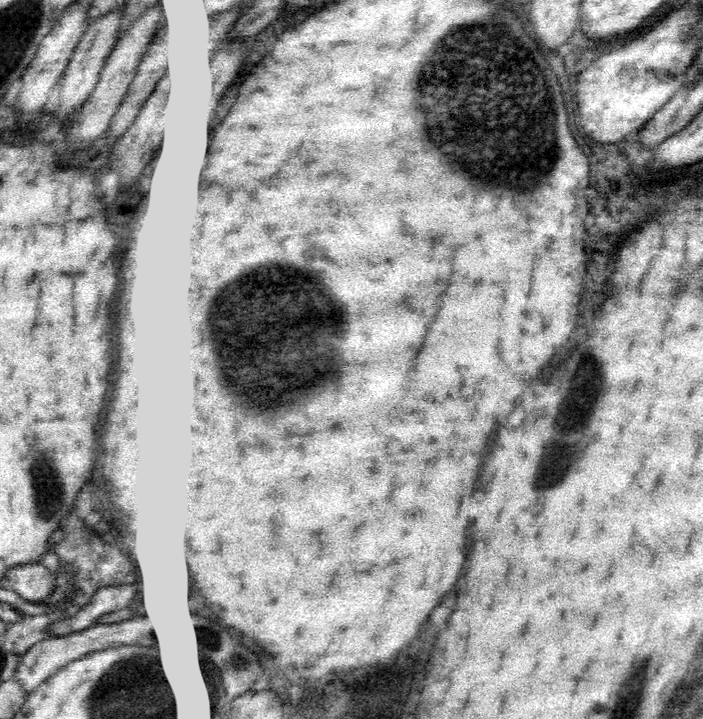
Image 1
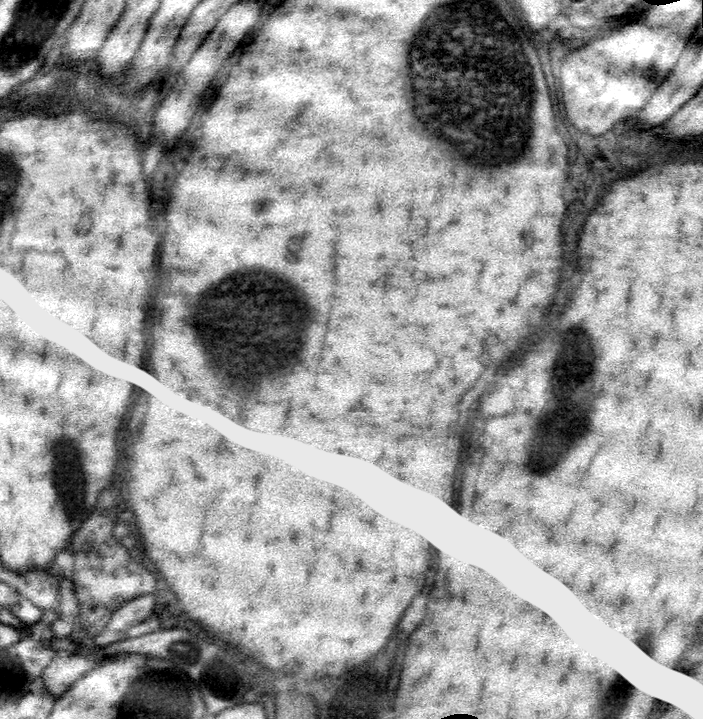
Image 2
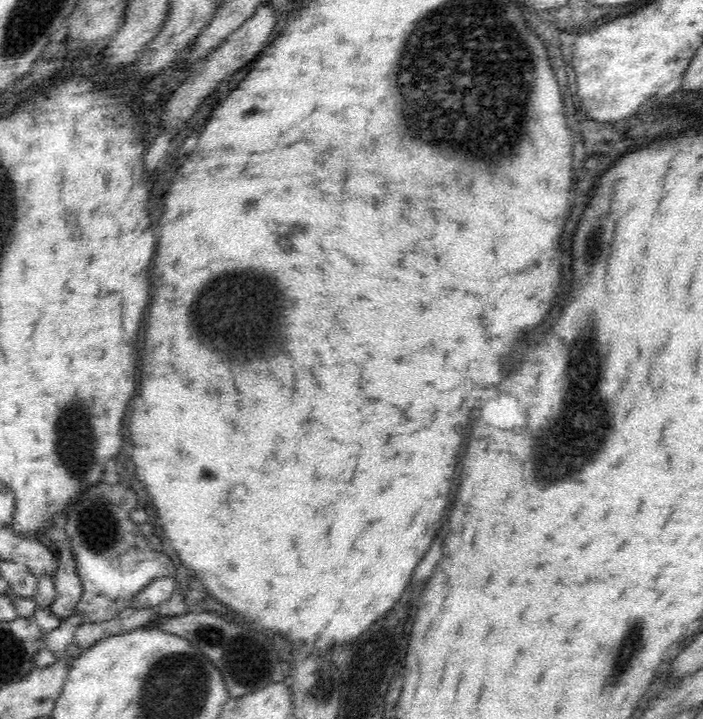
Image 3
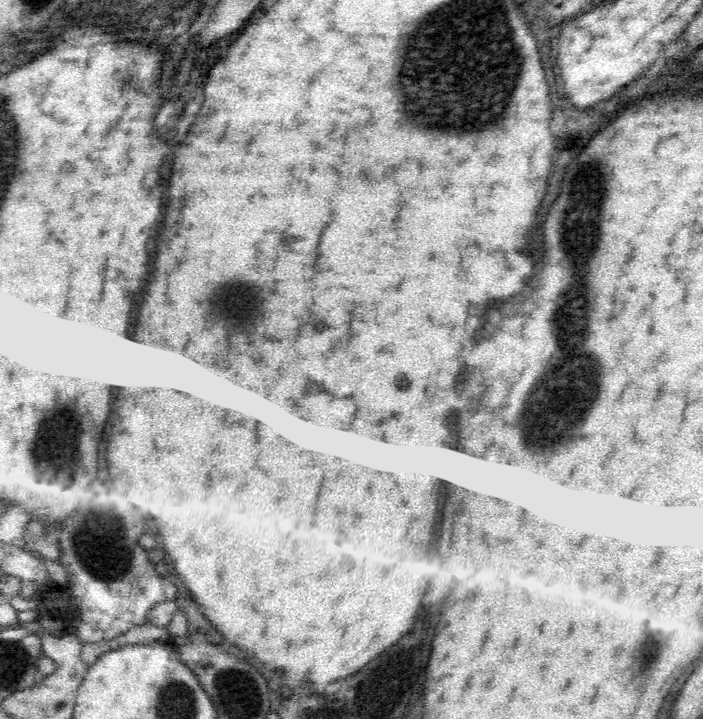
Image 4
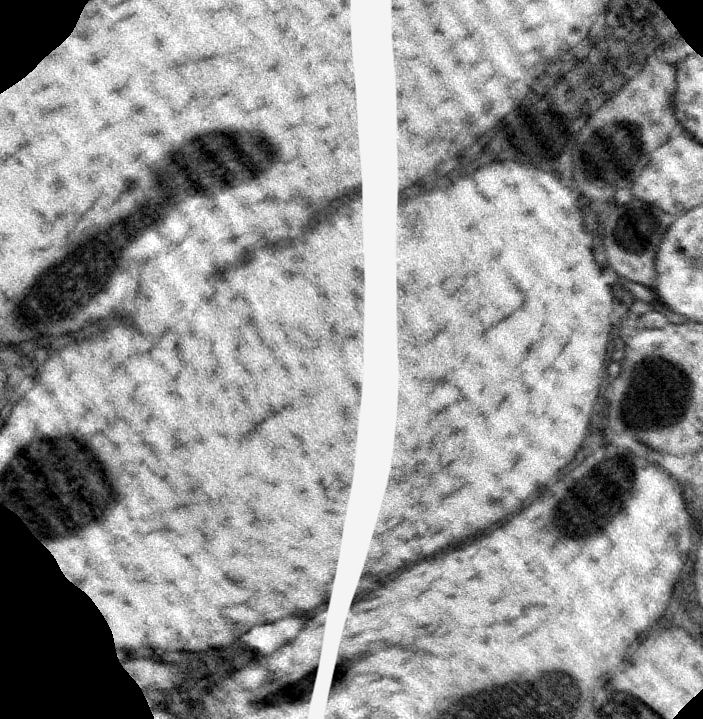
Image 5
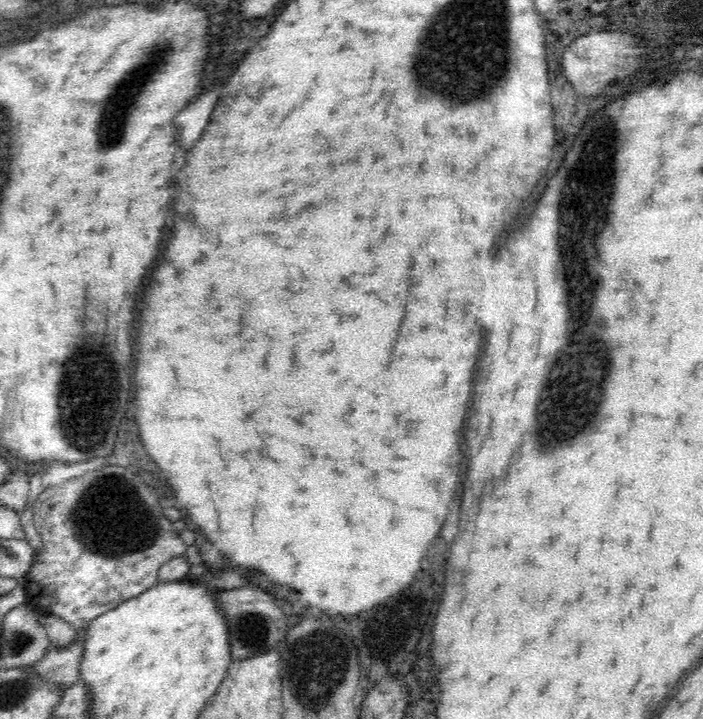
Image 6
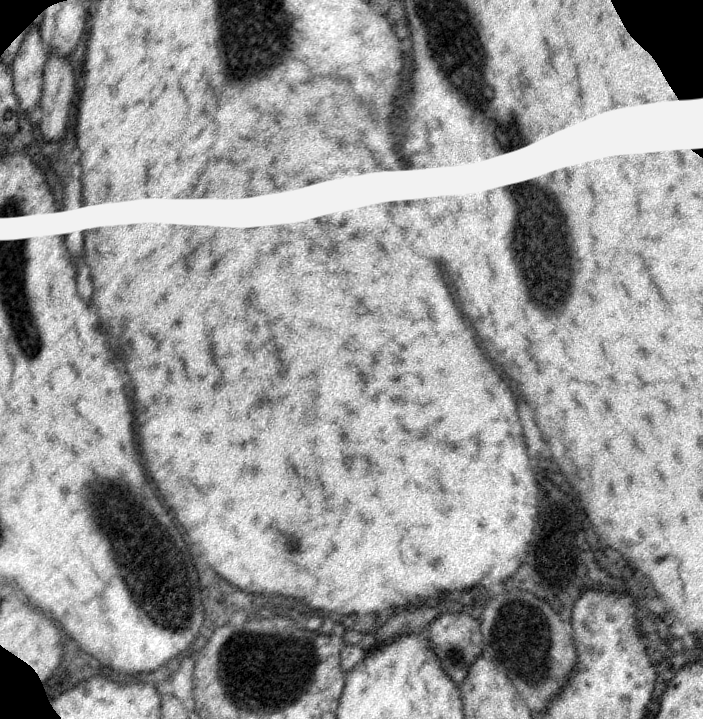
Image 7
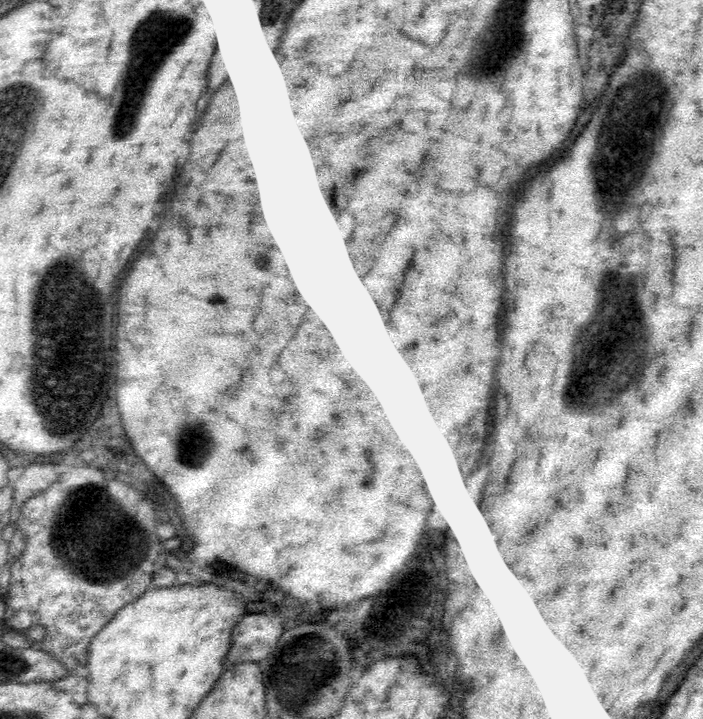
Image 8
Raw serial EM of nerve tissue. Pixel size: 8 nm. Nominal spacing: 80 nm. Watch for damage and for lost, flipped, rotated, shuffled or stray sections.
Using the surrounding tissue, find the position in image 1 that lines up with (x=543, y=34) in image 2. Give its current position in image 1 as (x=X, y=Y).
(x=563, y=42)

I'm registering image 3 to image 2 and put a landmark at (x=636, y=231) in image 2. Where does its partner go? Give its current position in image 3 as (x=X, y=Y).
(x=641, y=231)

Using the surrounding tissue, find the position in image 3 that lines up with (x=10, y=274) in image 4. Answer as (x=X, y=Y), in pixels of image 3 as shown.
(x=16, y=317)

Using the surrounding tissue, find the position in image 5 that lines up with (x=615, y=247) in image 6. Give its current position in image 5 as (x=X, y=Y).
(x=50, y=244)

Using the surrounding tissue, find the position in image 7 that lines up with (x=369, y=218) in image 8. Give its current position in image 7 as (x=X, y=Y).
(x=260, y=263)

